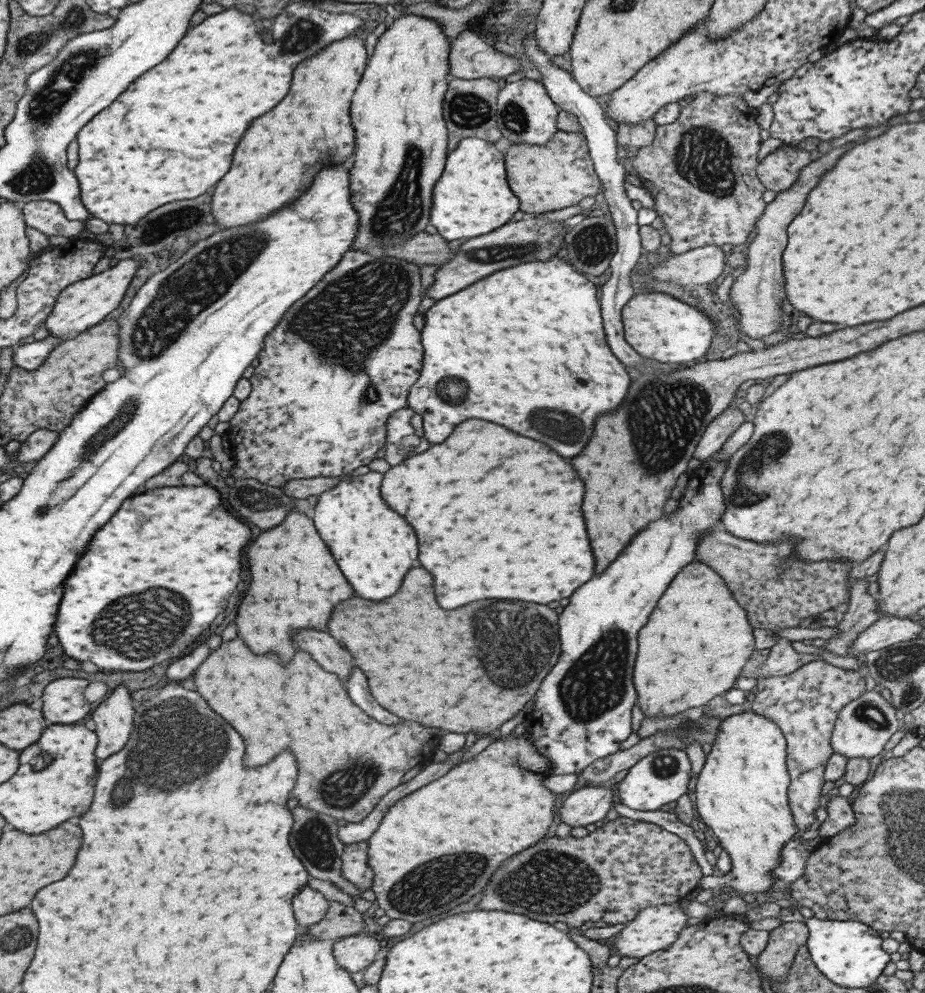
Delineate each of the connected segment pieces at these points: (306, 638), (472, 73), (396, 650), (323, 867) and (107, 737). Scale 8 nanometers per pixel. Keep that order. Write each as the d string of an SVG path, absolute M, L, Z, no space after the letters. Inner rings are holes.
M297 630L291 636L293 644L297 648L305 648L305 652L311 654L311 658L325 670L337 674L341 680L349 676L349 670L353 666L349 652L345 652L327 632L317 632L317 630Z
M471 30L461 31L450 46L450 78L477 79L520 76L519 61L487 45Z
M411 568L401 580L401 588L383 602L353 596L337 604L329 616L327 632L351 652L355 666L367 676L371 696L387 712L403 720L423 722L425 726L439 726L447 732L465 735L471 730L489 734L523 708L523 702L535 694L539 682L555 664L560 651L557 614L547 606L515 600L475 600L457 610L441 610L435 604L431 582L433 578L425 568Z
M296 807L290 810L293 819L291 834L289 834L289 846L293 850L293 854L301 861L310 878L317 880L325 880L337 884L341 888L343 884L347 884L342 877L341 855L344 845L337 838L337 827L333 824L335 820L332 816L323 813L310 811L309 809Z
M123 684L114 686L109 696L91 712L97 733L97 758L107 758L121 750L129 738L134 708L128 688Z

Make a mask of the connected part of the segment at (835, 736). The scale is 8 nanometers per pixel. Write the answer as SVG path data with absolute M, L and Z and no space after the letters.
M865 691L863 695L851 700L837 714L830 738L832 753L841 754L841 756L845 756L846 760L849 758L869 760L880 754L883 744L901 726L901 722L895 718L895 712L889 702L875 691Z

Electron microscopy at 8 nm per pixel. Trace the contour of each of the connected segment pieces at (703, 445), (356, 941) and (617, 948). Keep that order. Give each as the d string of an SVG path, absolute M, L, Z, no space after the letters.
M729 405L705 427L692 456L705 460L716 454L734 430L743 424L744 411L741 407Z
M368 934L347 935L332 946L337 965L347 972L359 972L375 961L379 943Z
M679 902L670 905L660 904L640 910L625 927L610 939L611 952L621 957L641 957L668 947L680 934L687 922L685 908L679 907Z

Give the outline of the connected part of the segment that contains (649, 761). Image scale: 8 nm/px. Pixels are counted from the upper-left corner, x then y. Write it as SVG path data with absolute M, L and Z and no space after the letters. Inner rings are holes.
M659 749L641 758L627 770L623 779L615 784L615 794L620 803L631 810L657 810L659 806L676 801L687 792L690 770L691 763L683 749Z

